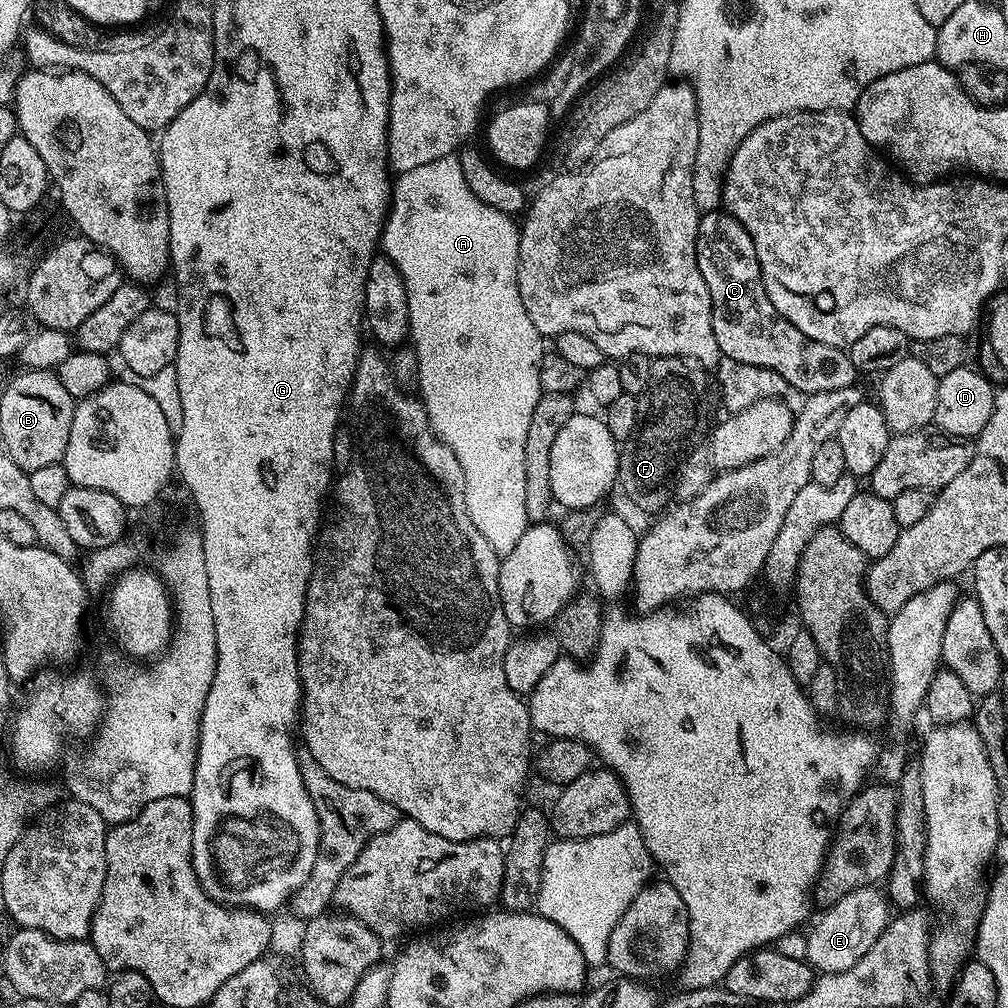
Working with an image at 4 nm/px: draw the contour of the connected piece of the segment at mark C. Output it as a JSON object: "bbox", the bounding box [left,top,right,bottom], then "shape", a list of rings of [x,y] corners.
{"bbox":[696,210,857,394],"shape":[[[727,210],[703,213],[698,222],[698,238],[696,239],[696,261],[698,270],[706,282],[706,290],[710,290],[710,306],[712,307],[712,325],[714,326],[714,342],[718,342],[721,357],[734,362],[746,362],[750,366],[766,366],[766,370],[774,370],[786,378],[789,389],[800,391],[800,394],[811,394],[822,390],[842,390],[851,388],[857,383],[856,367],[850,362],[847,351],[834,346],[826,346],[826,342],[814,342],[798,330],[785,316],[780,316],[766,294],[766,286],[762,282],[762,270],[758,266],[758,258],[754,250],[754,242],[750,234]]]}

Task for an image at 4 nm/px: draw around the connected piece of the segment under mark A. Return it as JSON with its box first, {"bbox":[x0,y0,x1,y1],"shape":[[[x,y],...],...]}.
{"bbox":[382,154,546,557],"shape":[[[453,154],[434,158],[434,162],[426,162],[426,166],[414,166],[414,170],[401,172],[395,177],[392,186],[392,198],[388,210],[388,218],[384,222],[382,233],[382,252],[389,260],[396,264],[400,272],[402,282],[408,291],[408,305],[410,306],[410,318],[408,319],[408,331],[410,344],[416,349],[418,358],[418,374],[420,382],[418,387],[419,399],[424,401],[424,409],[428,415],[428,421],[432,431],[458,458],[464,475],[464,501],[466,510],[470,514],[470,522],[478,526],[478,534],[490,542],[497,556],[504,557],[514,550],[518,538],[529,526],[526,514],[526,430],[530,430],[530,418],[534,414],[534,406],[538,406],[540,397],[540,383],[538,382],[538,366],[542,362],[546,351],[545,337],[530,322],[530,314],[526,314],[526,306],[522,306],[520,287],[516,285],[516,271],[518,270],[518,250],[520,249],[520,230],[517,221],[507,216],[504,212],[494,210],[494,206],[486,206],[466,186],[466,178],[462,174],[459,155]]]}

